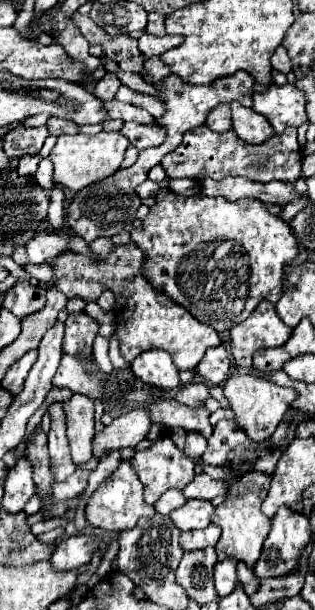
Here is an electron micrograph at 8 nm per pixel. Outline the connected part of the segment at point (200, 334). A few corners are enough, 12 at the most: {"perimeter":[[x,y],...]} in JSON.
{"perimeter":[[136,244],[110,256],[66,252],[54,284],[66,298],[116,298],[122,356],[162,348],[194,370],[220,344],[214,328],[158,292]]}

